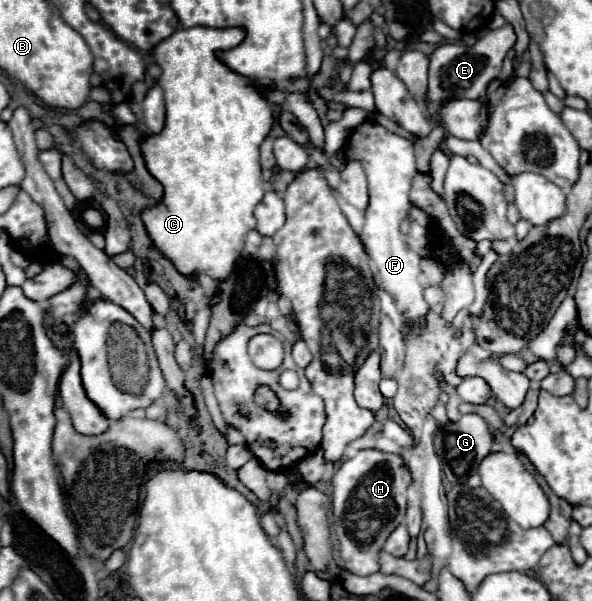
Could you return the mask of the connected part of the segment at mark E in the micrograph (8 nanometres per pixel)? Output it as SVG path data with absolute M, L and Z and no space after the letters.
M510 23L500 29L486 29L484 35L476 41L474 47L466 49L464 43L446 43L440 45L430 55L430 71L428 71L428 111L434 119L438 119L438 107L448 97L466 97L466 99L486 99L486 89L492 79L498 77L502 69L502 61L510 49L516 45L516 33Z

